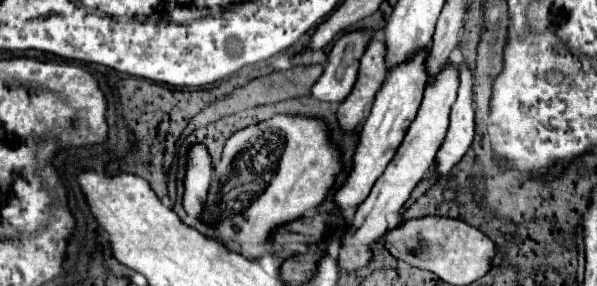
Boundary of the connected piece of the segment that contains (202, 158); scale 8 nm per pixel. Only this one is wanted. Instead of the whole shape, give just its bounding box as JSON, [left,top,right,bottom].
[182,143,212,221]

